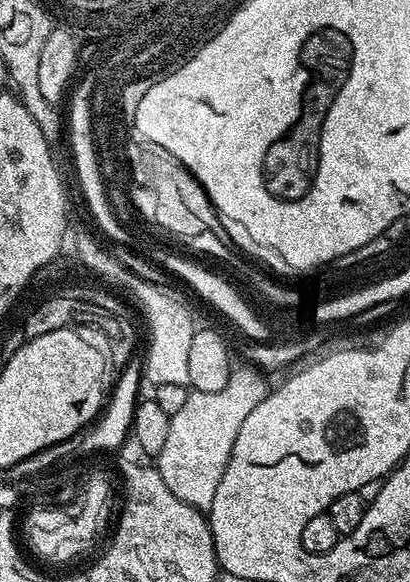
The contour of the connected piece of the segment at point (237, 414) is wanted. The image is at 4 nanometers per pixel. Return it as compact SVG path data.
M252 365L242 366L232 370L223 389L213 392L192 390L188 394L180 412L170 415L169 434L157 457L161 481L169 485L173 497L204 513L210 512L213 505L217 485L221 485L225 465L229 465L233 453L233 441L237 441L245 417L249 417L269 394L264 372Z

